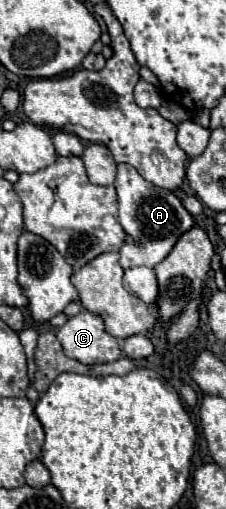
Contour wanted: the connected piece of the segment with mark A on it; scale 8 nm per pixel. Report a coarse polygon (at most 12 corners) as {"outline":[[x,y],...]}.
{"outline":[[118,165],[118,221],[138,247],[122,269],[158,265],[196,225],[172,191]]}

